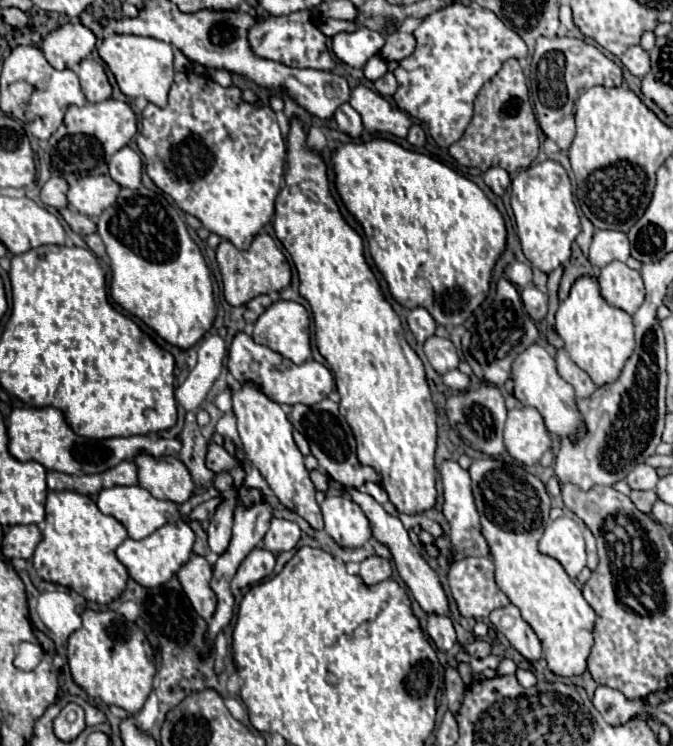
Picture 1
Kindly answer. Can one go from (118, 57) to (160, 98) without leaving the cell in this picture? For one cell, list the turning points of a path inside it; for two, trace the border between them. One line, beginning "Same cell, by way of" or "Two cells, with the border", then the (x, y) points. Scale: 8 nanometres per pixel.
Same cell, by way of (116, 61), (134, 62)

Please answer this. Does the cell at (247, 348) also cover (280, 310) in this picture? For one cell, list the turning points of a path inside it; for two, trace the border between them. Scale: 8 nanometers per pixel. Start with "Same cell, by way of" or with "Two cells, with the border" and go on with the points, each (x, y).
Two cells, with the border (250, 332), (254, 342), (267, 346), (274, 352), (278, 352), (278, 354), (291, 360), (294, 364), (303, 364), (311, 357)

